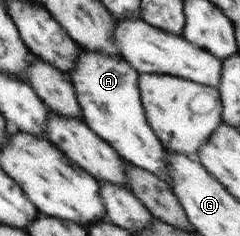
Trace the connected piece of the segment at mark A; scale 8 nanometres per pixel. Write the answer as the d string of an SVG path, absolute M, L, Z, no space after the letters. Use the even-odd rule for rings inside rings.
M81 49L68 79L75 90L86 125L117 151L125 162L172 183L164 160L164 145L149 125L140 99L138 75L124 58Z

